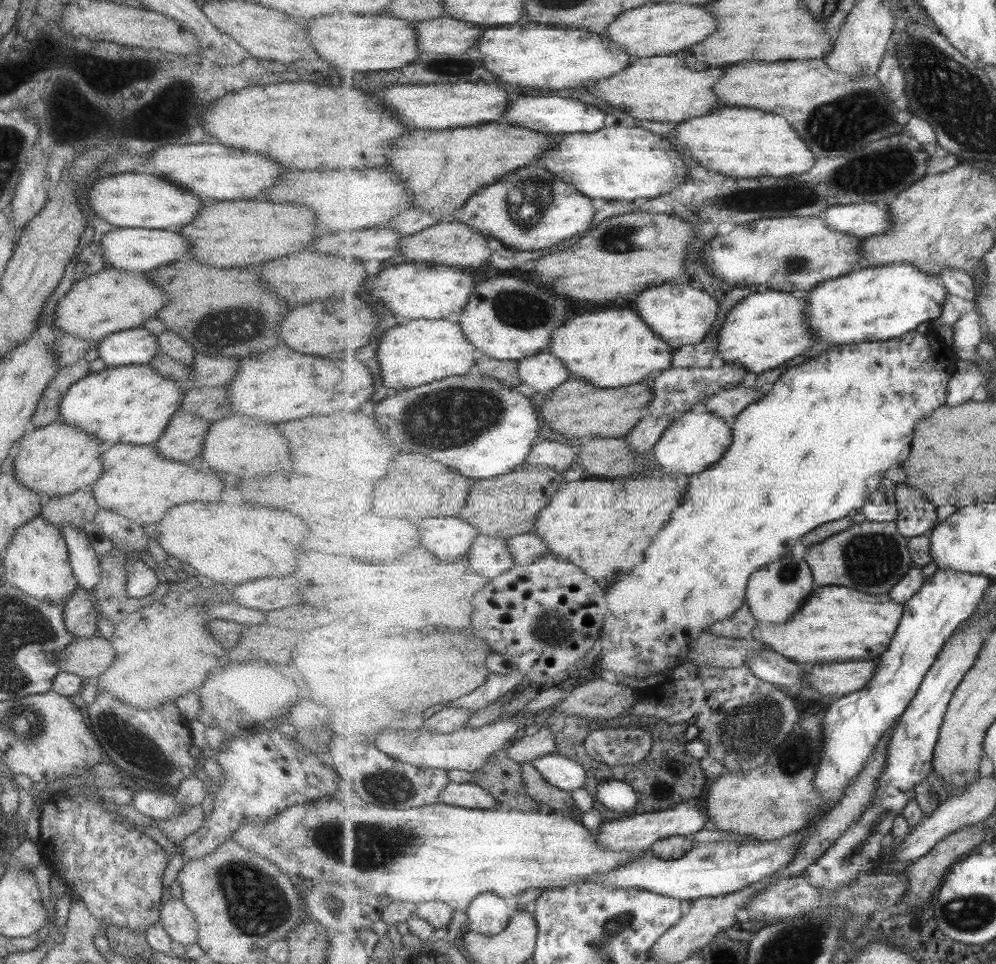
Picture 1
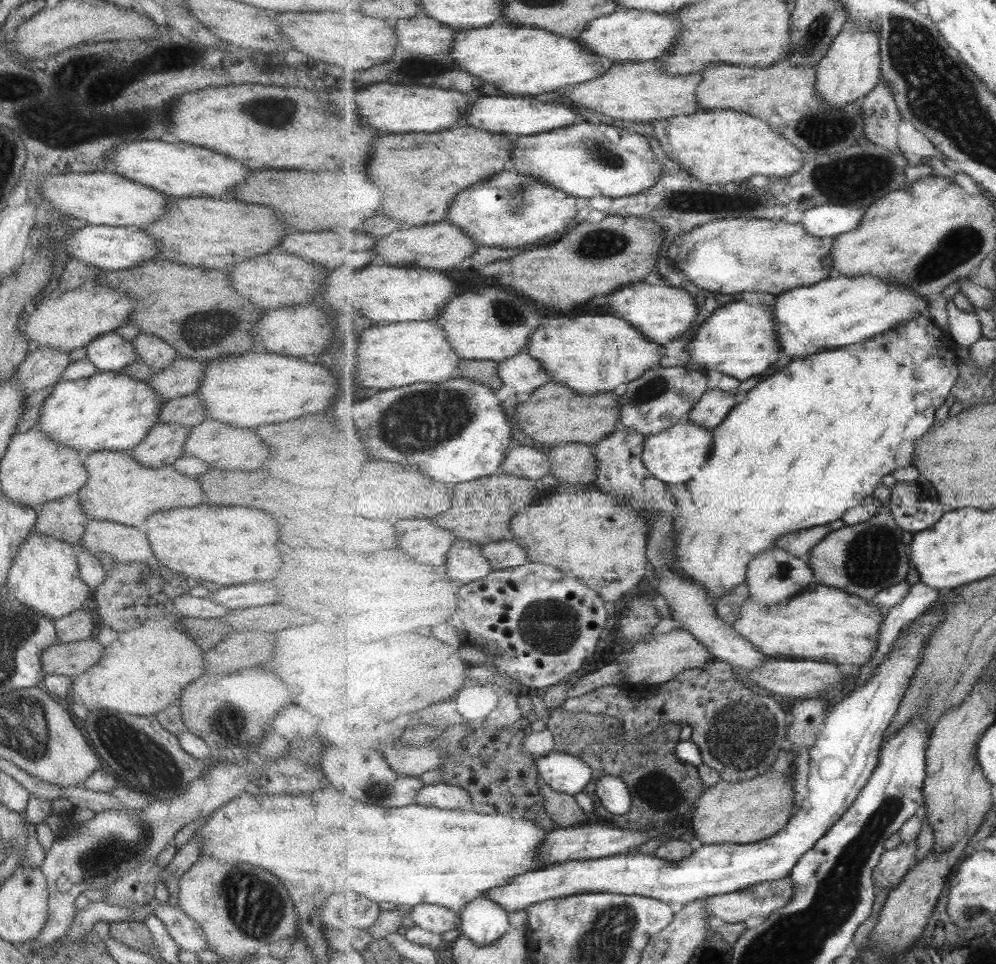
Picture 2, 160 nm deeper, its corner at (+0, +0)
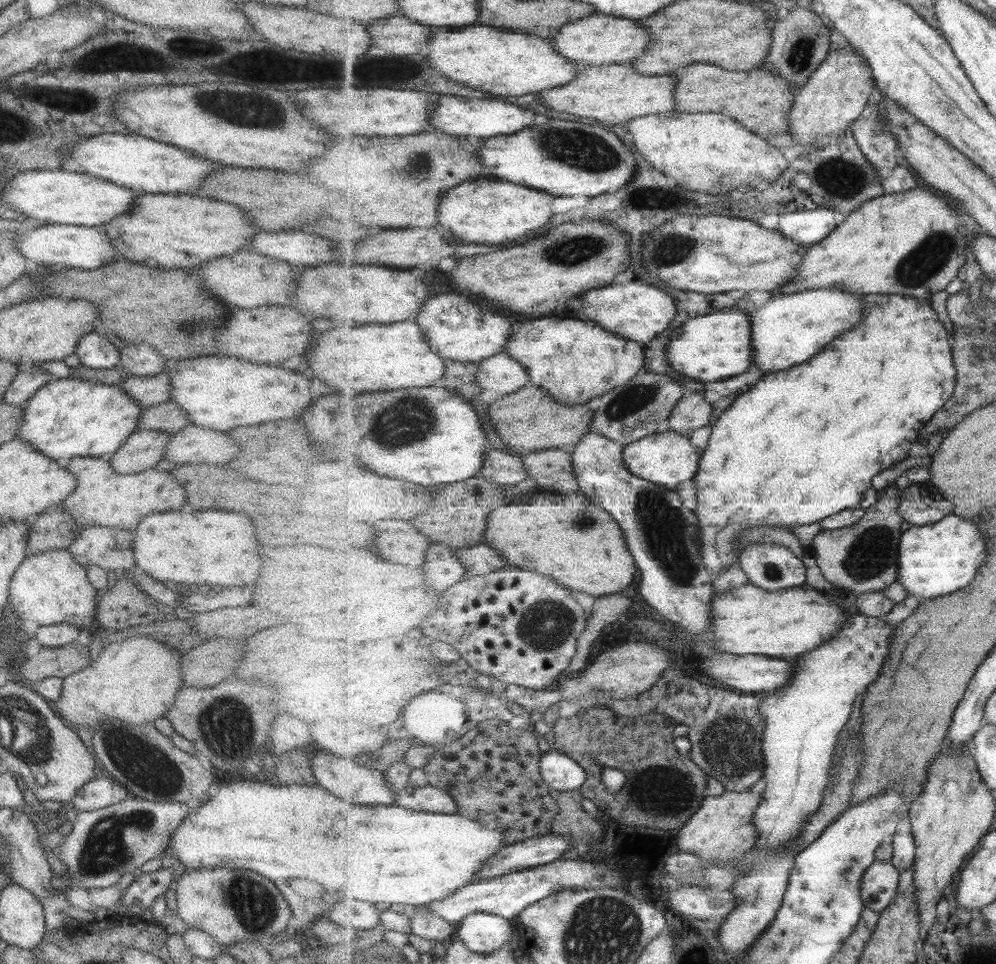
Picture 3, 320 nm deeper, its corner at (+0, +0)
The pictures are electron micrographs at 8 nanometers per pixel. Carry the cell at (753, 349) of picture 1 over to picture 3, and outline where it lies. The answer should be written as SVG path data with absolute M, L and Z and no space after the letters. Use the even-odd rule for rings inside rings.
M728 308L690 318L667 343L666 355L670 366L691 380L717 382L739 376L754 366L752 349L753 323L750 316Z

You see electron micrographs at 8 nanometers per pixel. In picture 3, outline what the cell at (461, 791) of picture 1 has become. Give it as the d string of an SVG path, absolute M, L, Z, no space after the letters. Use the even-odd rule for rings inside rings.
M429 784L422 788L402 790L395 802L399 807L441 815L458 815L461 813L458 801L446 790L439 789Z

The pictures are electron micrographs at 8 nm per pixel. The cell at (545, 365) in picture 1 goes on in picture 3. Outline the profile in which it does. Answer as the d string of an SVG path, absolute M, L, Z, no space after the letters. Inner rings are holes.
M501 352L480 362L476 383L481 388L479 400L491 404L529 385L530 378L520 362Z

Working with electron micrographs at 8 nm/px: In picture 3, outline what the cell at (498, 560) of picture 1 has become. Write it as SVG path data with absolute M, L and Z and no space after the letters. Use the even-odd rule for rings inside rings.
M431 544L426 550L426 560L423 566L424 581L429 588L434 588L441 594L456 582L468 578L455 551L445 547L445 544Z

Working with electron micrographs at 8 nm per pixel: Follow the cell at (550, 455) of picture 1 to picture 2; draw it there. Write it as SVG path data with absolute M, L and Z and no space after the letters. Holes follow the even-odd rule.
M527 443L521 448L508 450L505 460L500 466L500 470L513 476L528 478L529 480L539 480L543 476L550 474L550 460L548 448L538 447L527 448Z

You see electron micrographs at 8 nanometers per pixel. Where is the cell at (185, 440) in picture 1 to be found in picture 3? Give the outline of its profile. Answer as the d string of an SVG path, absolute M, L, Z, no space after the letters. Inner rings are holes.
M161 430L131 431L123 444L106 458L117 474L137 474L153 469L163 459L164 446L170 436Z

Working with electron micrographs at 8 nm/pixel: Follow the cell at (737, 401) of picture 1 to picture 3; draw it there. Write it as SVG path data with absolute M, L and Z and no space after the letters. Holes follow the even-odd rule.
M685 390L683 398L677 402L677 406L669 415L668 430L690 436L694 430L710 426L712 414L713 404L705 400L703 393Z

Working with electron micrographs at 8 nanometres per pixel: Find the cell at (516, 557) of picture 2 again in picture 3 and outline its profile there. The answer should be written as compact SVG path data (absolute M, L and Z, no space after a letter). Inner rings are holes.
M485 543L469 549L459 549L455 553L468 576L483 576L508 566L508 562L497 551Z

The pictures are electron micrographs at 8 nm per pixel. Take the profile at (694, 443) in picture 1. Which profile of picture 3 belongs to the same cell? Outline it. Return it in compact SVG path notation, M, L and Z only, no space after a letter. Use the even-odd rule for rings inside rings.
M667 431L661 434L655 433L637 442L624 445L624 461L626 467L639 478L663 484L667 488L678 488L679 484L695 478L698 473L701 459L697 455L697 450L691 444L688 436L683 436L678 432Z

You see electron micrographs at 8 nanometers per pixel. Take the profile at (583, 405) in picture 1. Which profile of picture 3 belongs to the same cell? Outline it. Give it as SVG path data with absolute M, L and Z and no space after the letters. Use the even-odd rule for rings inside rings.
M529 384L488 404L487 414L496 434L509 451L535 452L545 448L559 448L565 444L577 444L590 432L595 408L595 404L563 405L542 388Z

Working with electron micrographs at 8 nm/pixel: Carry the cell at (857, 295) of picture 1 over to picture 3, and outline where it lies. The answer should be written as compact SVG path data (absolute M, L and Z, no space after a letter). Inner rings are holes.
M807 290L772 296L751 316L755 368L767 374L782 374L817 356L835 338L857 328L864 315L865 296L837 290Z

